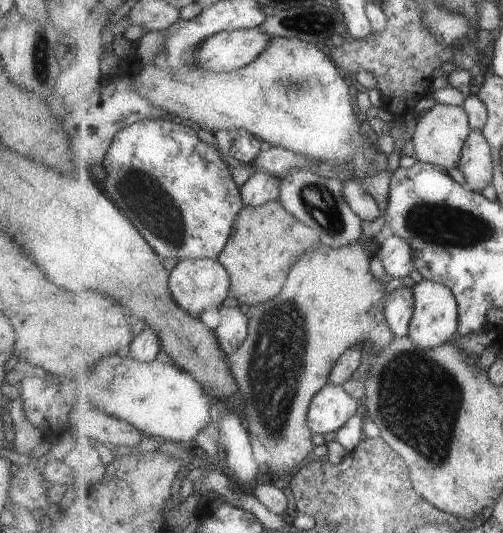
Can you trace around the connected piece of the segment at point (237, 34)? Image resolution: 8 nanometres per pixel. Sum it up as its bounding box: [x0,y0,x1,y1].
[194,28,273,73]

